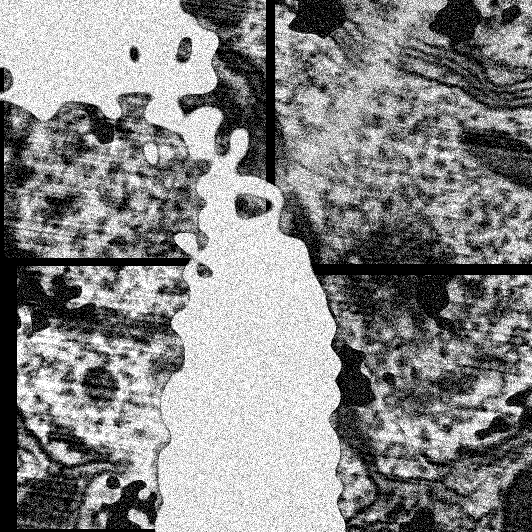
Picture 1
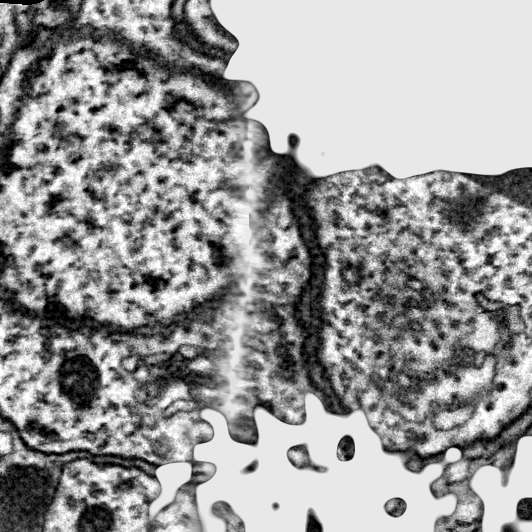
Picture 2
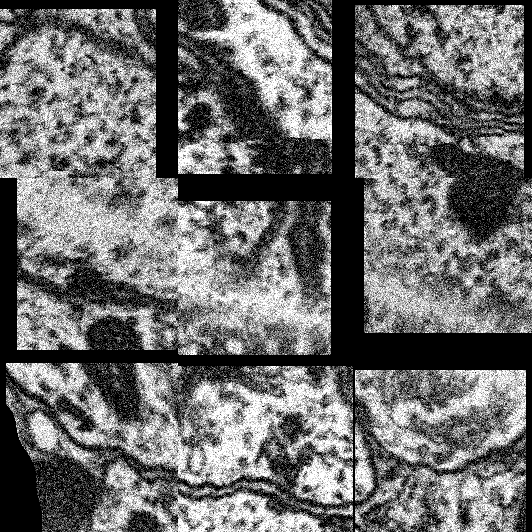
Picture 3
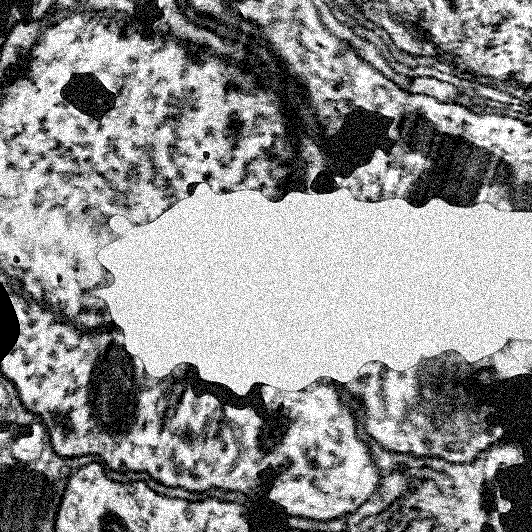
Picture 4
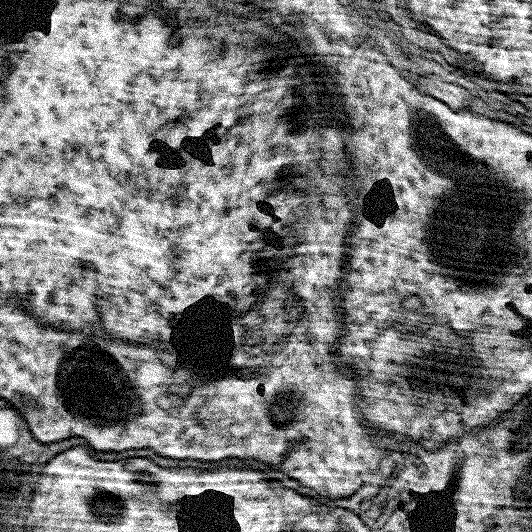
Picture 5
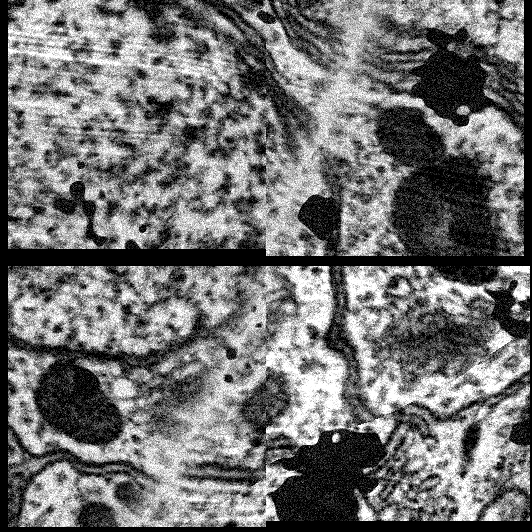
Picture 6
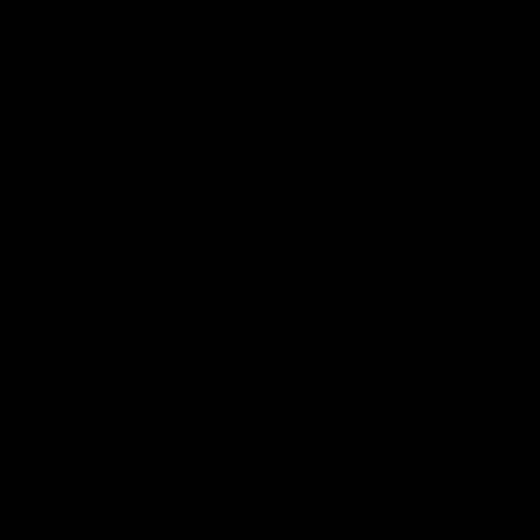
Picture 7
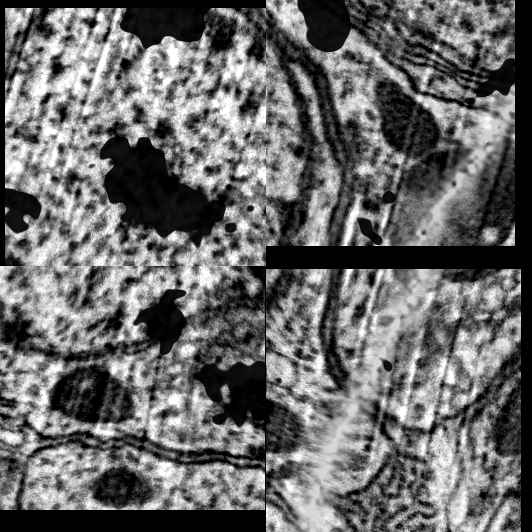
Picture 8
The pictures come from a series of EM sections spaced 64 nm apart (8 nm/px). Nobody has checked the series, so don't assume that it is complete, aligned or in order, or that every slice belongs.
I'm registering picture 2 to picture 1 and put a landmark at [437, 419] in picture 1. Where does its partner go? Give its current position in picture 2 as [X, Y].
[426, 423]

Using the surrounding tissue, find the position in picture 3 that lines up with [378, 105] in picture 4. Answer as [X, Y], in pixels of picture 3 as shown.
[368, 132]

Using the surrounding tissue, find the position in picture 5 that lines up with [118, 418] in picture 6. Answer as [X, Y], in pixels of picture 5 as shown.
[145, 405]

